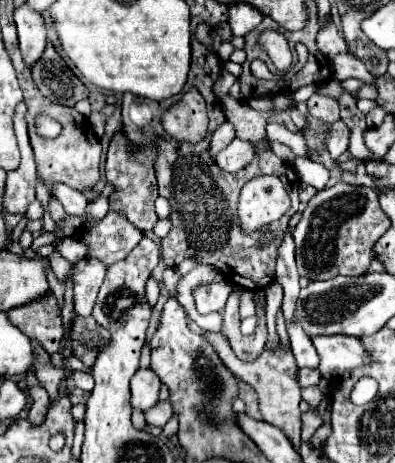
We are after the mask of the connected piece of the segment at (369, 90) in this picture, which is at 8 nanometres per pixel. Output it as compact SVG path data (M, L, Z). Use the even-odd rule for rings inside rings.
M362 84L362 88L356 94L352 94L352 98L354 100L360 100L360 98L376 100L378 98L378 88L376 88L376 84Z

